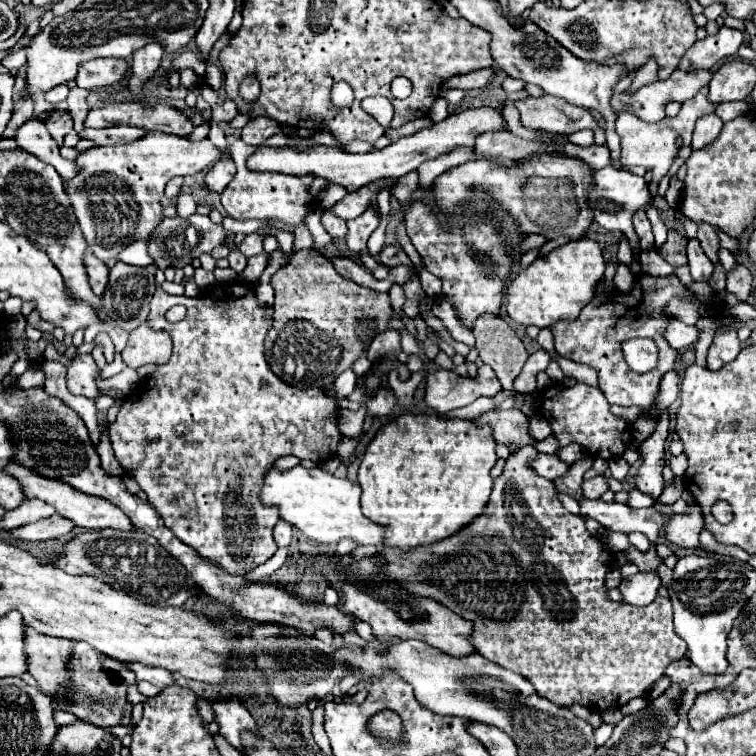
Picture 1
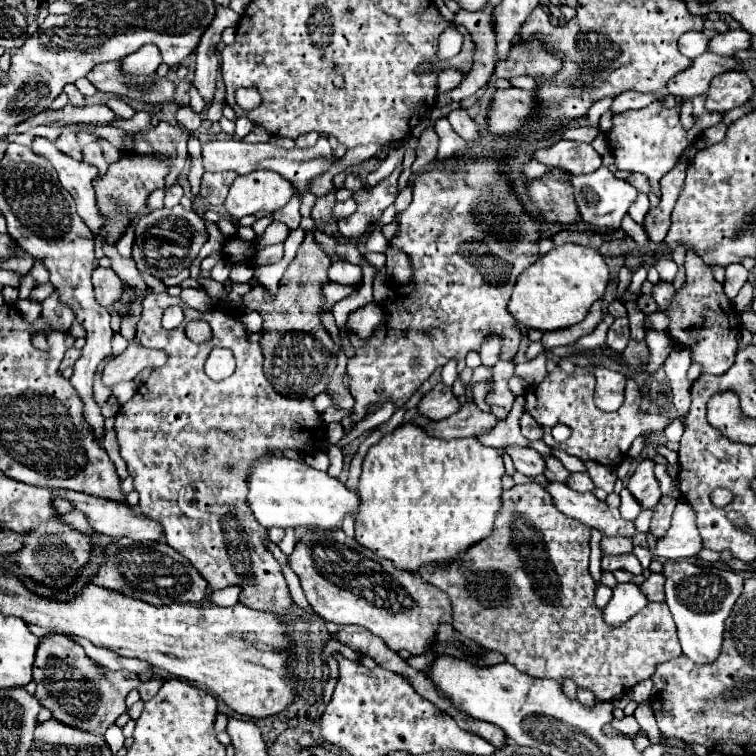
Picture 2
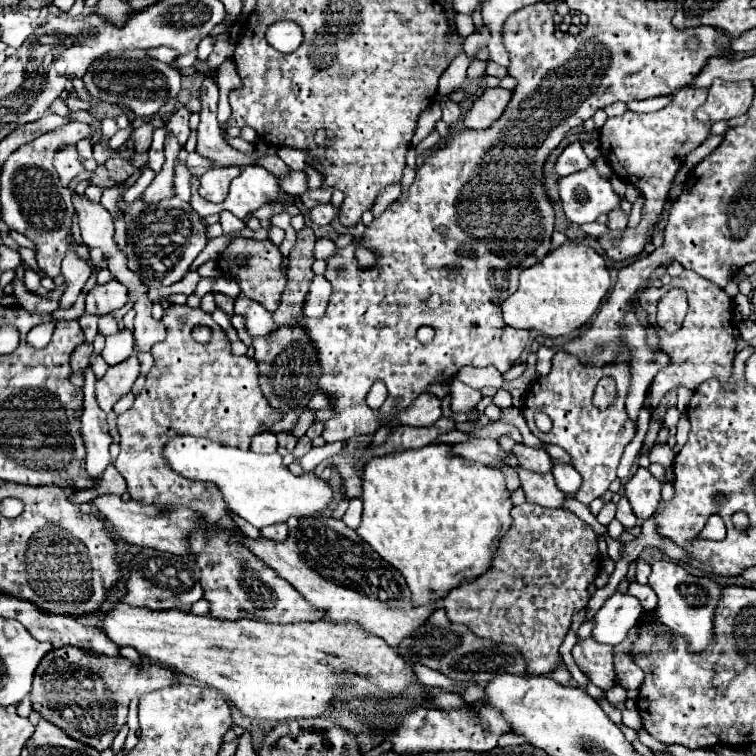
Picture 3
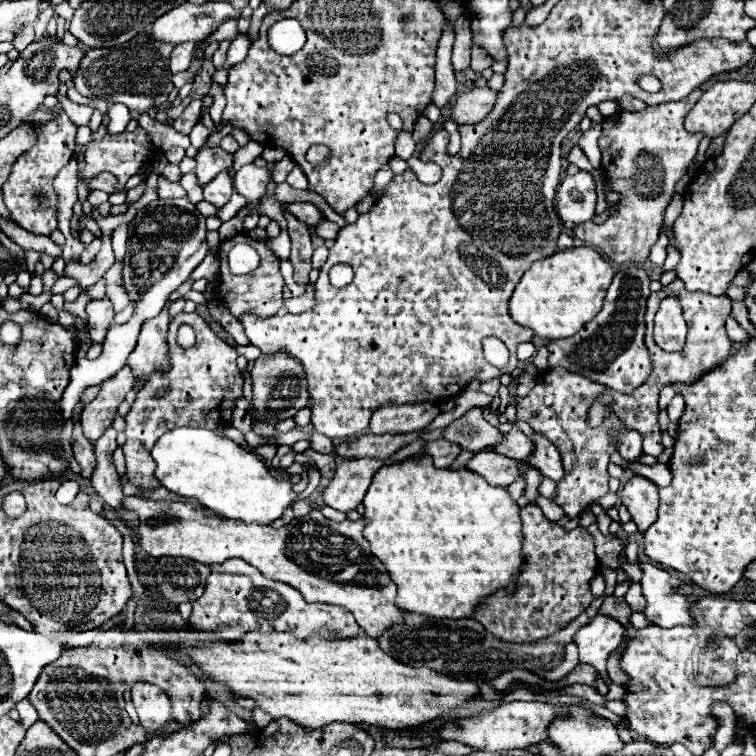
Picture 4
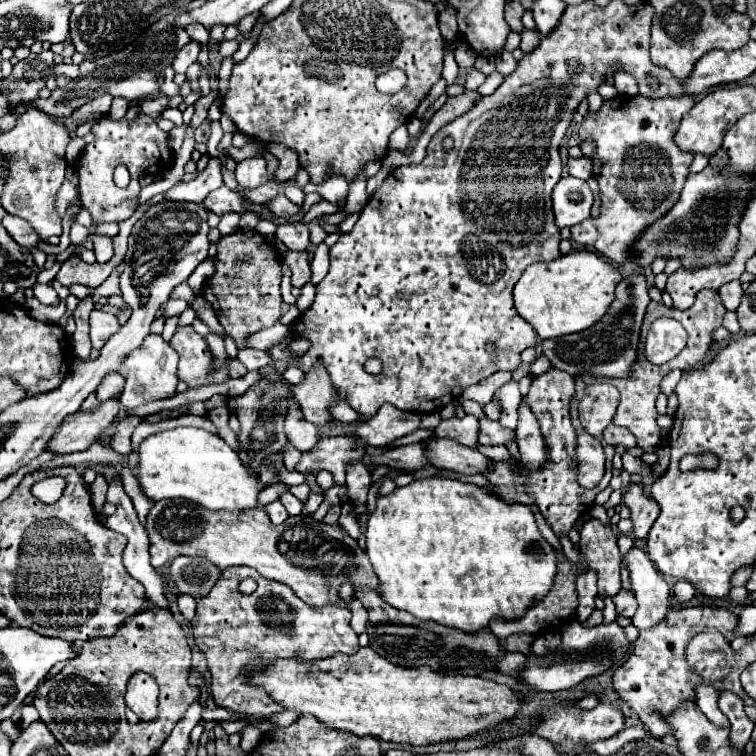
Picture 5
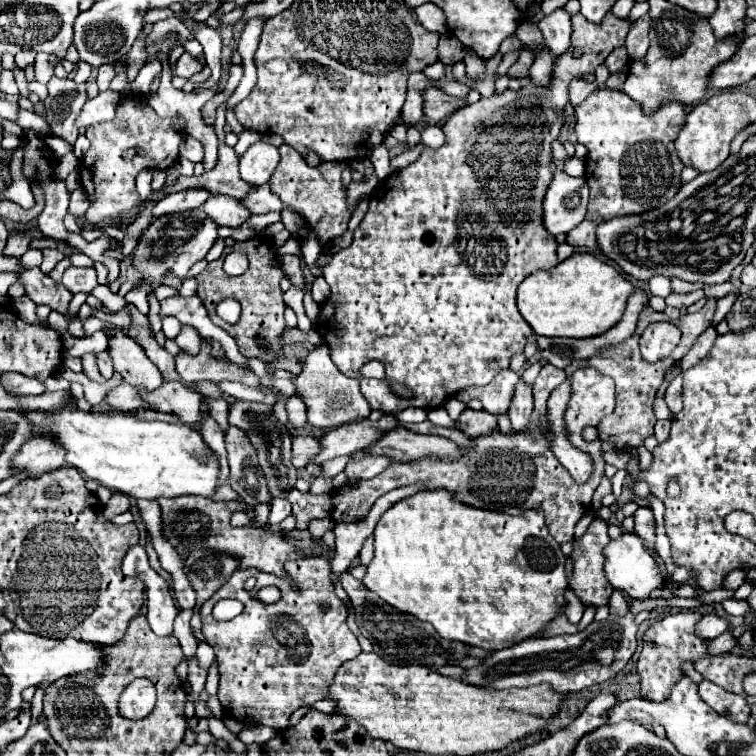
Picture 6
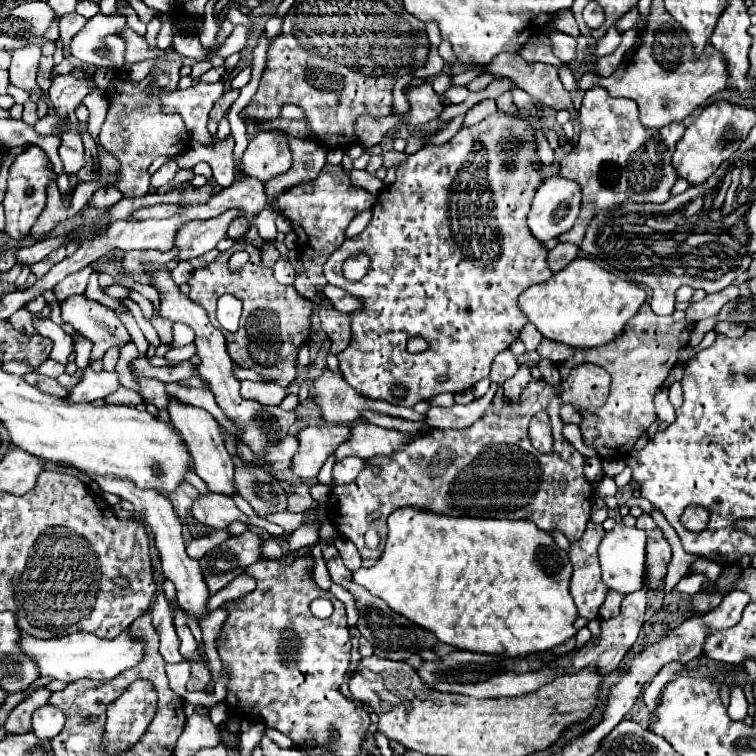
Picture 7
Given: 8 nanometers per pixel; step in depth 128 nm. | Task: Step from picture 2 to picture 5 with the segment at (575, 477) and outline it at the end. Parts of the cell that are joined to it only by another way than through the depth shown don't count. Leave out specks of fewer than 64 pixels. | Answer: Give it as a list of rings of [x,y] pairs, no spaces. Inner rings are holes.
[[[520,404],[518,412],[520,420],[516,428],[516,444],[520,448],[520,456],[528,468],[540,468],[540,464],[548,460],[548,448],[544,448],[544,436],[538,428],[538,420],[526,404]]]

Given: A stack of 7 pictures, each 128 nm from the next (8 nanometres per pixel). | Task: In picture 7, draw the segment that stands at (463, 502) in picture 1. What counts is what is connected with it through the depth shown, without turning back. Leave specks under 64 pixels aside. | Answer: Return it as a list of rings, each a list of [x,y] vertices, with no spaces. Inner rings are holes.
[[[398,508],[394,514],[388,516],[388,536],[386,536],[386,546],[382,556],[376,560],[372,568],[360,568],[352,574],[352,580],[360,586],[364,586],[370,594],[382,598],[394,612],[406,616],[414,624],[432,630],[440,642],[456,646],[460,650],[470,650],[470,652],[480,652],[480,654],[500,654],[500,656],[526,656],[530,652],[544,652],[550,648],[556,648],[564,644],[568,638],[576,634],[576,628],[572,626],[574,618],[578,616],[576,604],[570,596],[570,576],[572,576],[572,564],[568,560],[568,554],[560,550],[554,542],[554,538],[548,532],[540,532],[536,524],[530,520],[496,520],[496,518],[470,518],[470,516],[444,516],[444,514],[434,514],[426,512],[420,508]]]

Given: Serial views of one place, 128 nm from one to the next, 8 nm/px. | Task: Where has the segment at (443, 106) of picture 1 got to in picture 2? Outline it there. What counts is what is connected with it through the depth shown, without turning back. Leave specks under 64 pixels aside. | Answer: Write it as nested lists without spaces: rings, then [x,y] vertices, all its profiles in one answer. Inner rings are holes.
[[[446,116],[438,118],[434,122],[434,128],[436,128],[438,136],[440,136],[440,146],[438,146],[436,160],[448,160],[452,156],[470,156],[468,144],[452,130],[452,126],[450,126]],[[532,160],[528,162],[528,164],[524,164],[524,174],[528,176],[528,178],[540,178],[540,176],[544,176],[546,172],[548,172],[548,168],[544,166],[544,164],[540,164],[540,162],[537,162],[535,160]]]

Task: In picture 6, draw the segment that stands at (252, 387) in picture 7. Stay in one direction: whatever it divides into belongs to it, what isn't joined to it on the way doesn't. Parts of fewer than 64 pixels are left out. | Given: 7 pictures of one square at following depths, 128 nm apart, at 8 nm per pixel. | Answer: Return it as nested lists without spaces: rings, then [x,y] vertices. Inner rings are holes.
[[[172,296],[172,298],[164,298],[164,300],[160,300],[160,306],[162,306],[162,310],[160,310],[162,316],[172,314],[172,316],[176,316],[180,322],[194,326],[194,328],[200,332],[200,336],[218,340],[220,346],[222,346],[222,350],[224,350],[224,354],[226,354],[232,362],[236,362],[236,364],[240,364],[240,366],[246,366],[246,358],[238,352],[236,342],[230,338],[228,332],[224,332],[222,328],[218,328],[216,324],[210,322],[210,318],[208,318],[208,314],[206,314],[208,310],[204,308],[204,304],[202,304],[202,300],[200,300],[198,296],[190,296],[190,298]]]

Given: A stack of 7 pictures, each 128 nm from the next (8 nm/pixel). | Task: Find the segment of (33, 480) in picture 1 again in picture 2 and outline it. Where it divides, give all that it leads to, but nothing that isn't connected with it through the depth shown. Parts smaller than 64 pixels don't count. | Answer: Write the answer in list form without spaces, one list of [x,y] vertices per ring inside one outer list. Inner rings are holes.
[[[58,490],[56,496],[68,498],[72,508],[86,516],[94,532],[100,532],[112,538],[128,536],[136,542],[160,540],[162,536],[162,526],[158,522],[134,512],[132,508],[126,508],[122,502],[94,498],[74,490]]]

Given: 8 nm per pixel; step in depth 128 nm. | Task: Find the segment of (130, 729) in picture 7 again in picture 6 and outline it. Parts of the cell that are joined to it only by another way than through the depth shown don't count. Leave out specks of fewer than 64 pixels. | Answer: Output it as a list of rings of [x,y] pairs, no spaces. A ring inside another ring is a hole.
[[[136,678],[120,696],[118,710],[124,718],[139,720],[152,712],[156,704],[156,688],[148,678]]]

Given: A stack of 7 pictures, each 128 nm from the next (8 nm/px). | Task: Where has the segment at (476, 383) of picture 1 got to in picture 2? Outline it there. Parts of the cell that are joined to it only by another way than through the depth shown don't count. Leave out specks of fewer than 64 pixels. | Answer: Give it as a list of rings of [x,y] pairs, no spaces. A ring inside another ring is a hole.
[[[442,382],[436,384],[428,394],[424,394],[424,398],[418,404],[418,412],[428,416],[430,420],[444,420],[458,412],[458,408],[460,408],[458,396],[454,396],[452,388]]]

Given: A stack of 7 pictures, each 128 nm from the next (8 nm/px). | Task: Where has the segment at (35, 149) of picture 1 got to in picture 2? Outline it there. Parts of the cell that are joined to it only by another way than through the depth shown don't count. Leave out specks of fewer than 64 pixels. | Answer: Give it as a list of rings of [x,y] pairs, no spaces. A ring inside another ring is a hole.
[[[40,136],[32,140],[30,148],[38,156],[44,156],[50,160],[50,164],[58,172],[60,184],[74,196],[76,206],[78,206],[78,216],[88,224],[92,234],[98,234],[98,230],[104,224],[104,220],[96,208],[96,198],[94,198],[94,190],[92,190],[92,178],[96,176],[98,168],[92,164],[86,164],[86,162],[78,162],[78,160],[70,158],[68,154],[62,154],[54,146],[54,142],[40,138]]]

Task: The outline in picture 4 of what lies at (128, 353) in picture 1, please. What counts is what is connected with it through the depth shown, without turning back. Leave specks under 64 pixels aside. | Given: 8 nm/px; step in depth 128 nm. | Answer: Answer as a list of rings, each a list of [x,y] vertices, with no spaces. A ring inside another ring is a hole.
[[[124,366],[116,376],[104,380],[98,396],[84,406],[80,414],[80,424],[84,428],[84,436],[94,442],[102,436],[104,428],[112,424],[112,418],[118,412],[118,404],[126,398],[128,390],[134,386],[132,368]]]

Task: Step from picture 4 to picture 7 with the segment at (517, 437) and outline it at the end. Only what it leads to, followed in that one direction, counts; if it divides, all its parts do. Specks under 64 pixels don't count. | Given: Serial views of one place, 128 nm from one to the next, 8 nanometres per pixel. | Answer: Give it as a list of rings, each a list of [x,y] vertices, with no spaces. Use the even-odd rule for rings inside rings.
[[[492,384],[490,390],[486,392],[486,396],[482,396],[480,400],[470,402],[468,406],[452,406],[452,408],[430,408],[426,414],[426,424],[430,428],[468,428],[472,426],[476,420],[480,420],[480,416],[484,416],[484,412],[490,408],[490,402],[494,398],[496,386]]]

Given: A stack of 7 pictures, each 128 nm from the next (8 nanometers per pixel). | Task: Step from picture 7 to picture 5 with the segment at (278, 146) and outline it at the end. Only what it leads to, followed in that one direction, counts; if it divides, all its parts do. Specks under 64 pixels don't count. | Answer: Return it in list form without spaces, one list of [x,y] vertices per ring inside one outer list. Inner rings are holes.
[[[248,158],[238,162],[236,166],[236,180],[240,182],[240,188],[252,190],[268,182],[266,178],[266,160],[264,158]]]

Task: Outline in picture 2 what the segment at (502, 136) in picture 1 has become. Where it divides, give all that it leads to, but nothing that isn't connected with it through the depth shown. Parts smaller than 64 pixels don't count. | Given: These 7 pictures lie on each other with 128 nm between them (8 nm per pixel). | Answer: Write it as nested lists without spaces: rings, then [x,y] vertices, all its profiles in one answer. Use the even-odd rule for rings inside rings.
[[[464,108],[452,110],[452,112],[448,114],[448,120],[450,120],[454,132],[460,134],[464,140],[468,140],[468,142],[476,142],[476,140],[480,140],[478,124],[464,112]],[[558,140],[550,148],[538,148],[532,158],[546,164],[548,168],[560,168],[572,174],[588,174],[598,170],[602,164],[600,154],[590,144],[572,140]]]

